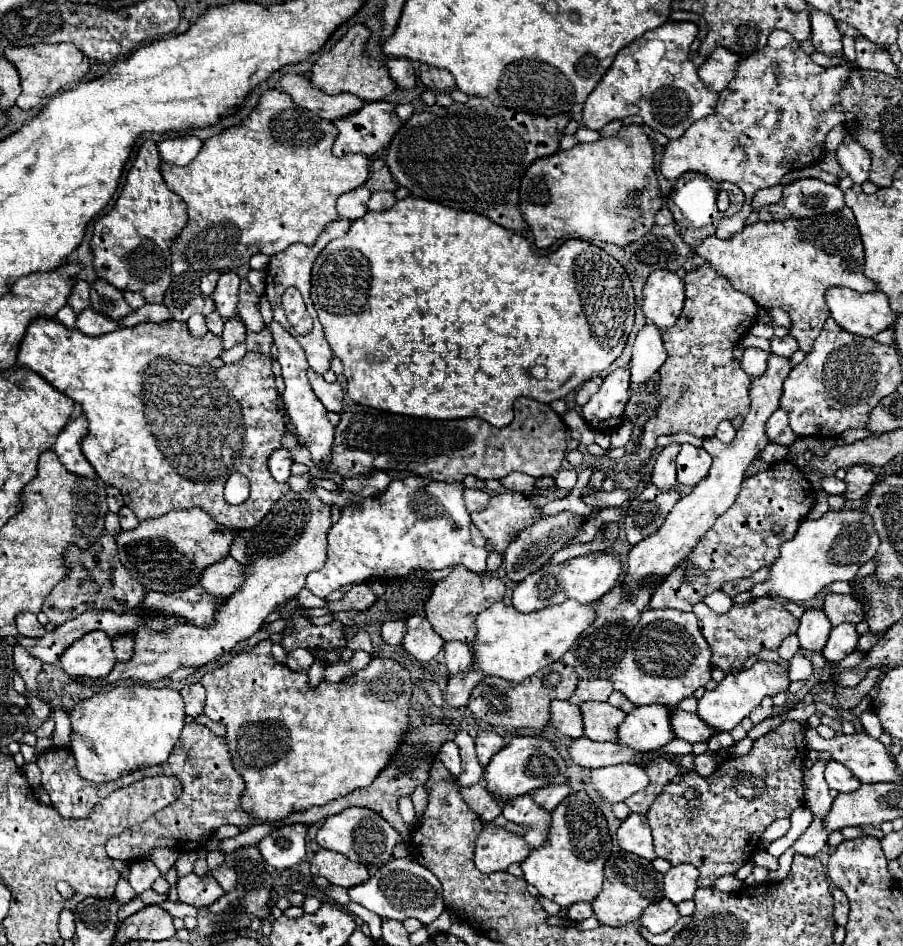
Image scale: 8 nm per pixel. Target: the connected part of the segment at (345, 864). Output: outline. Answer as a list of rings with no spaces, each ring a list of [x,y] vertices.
[[[317,850],[313,860],[311,860],[311,874],[313,876],[323,876],[327,878],[333,886],[357,886],[361,882],[367,882],[369,872],[365,866],[359,866],[343,854],[329,852],[329,850]]]

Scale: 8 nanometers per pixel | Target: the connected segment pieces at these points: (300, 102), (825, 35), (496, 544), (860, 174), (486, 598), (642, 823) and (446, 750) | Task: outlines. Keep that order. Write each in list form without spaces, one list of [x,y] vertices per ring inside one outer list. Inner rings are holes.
[[[285,74],[279,78],[277,84],[283,92],[287,92],[293,98],[297,106],[307,108],[325,120],[335,120],[341,118],[343,114],[351,114],[363,104],[363,100],[353,94],[345,94],[345,92],[335,96],[325,94],[313,88],[311,82],[299,74]]]
[[[811,10],[811,42],[817,52],[823,52],[827,56],[841,58],[841,64],[845,66],[847,60],[843,58],[843,44],[841,44],[841,32],[837,30],[835,20],[829,14],[823,14],[819,10]]]
[[[503,492],[491,498],[487,510],[471,514],[473,524],[499,554],[505,554],[523,528],[539,522],[541,518],[541,506],[535,506],[519,492]]]
[[[845,136],[845,140],[837,148],[837,160],[839,160],[843,172],[853,180],[853,184],[867,182],[871,158],[869,158],[867,150],[863,150],[851,136]]]
[[[457,564],[453,566],[451,574],[439,582],[435,582],[431,596],[425,602],[425,618],[431,622],[433,630],[445,640],[445,642],[465,642],[469,644],[471,638],[475,636],[475,626],[473,620],[479,612],[487,610],[491,604],[503,600],[505,596],[505,584],[497,578],[489,576],[479,576],[465,566]]]
[[[633,812],[621,822],[621,826],[617,830],[617,842],[619,842],[621,850],[625,850],[625,852],[637,854],[647,860],[655,858],[651,826],[643,814]]]
[[[443,744],[441,748],[441,762],[443,766],[457,778],[461,774],[461,758],[459,758],[459,748],[453,744]]]

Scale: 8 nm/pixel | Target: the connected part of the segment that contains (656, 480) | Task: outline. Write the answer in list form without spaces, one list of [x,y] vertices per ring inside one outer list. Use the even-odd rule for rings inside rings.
[[[667,444],[663,446],[663,450],[659,452],[655,466],[653,466],[653,474],[651,474],[651,482],[661,488],[661,490],[669,490],[677,484],[677,468],[675,468],[675,458],[679,454],[681,446],[679,444]]]

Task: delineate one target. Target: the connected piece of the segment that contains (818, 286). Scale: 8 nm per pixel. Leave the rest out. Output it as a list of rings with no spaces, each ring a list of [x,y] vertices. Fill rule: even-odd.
[[[847,206],[843,210],[811,216],[811,218],[787,218],[779,222],[759,220],[755,224],[745,226],[741,232],[733,234],[727,240],[709,236],[695,248],[695,252],[705,262],[709,262],[719,276],[727,278],[735,290],[749,294],[761,308],[765,310],[783,308],[793,322],[791,336],[799,340],[799,346],[805,354],[809,354],[825,320],[829,318],[829,308],[823,300],[823,294],[829,286],[847,286],[847,288],[855,288],[857,292],[875,290],[875,284],[863,274],[863,244],[861,244],[861,236],[859,236],[853,212]]]

